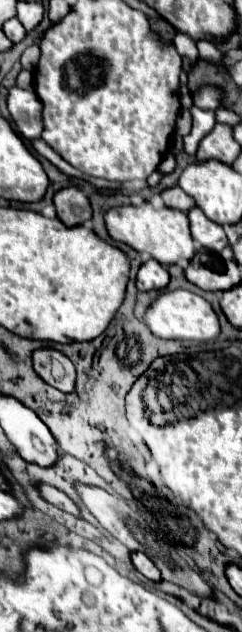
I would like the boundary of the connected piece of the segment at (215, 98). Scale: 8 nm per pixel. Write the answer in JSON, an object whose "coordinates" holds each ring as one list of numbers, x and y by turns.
{"coordinates":[[202,87,198,93,194,93,194,105,200,109,210,109,216,111,222,101,222,91,218,91,218,87]]}

